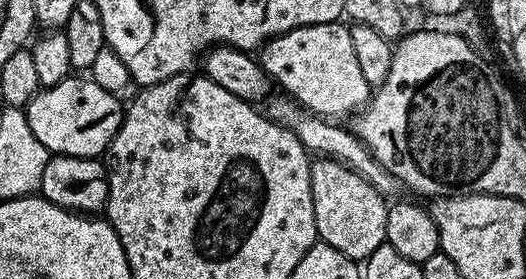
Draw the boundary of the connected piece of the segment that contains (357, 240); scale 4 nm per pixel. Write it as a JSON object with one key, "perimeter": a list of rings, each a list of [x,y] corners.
{"perimeter":[[[315,158],[310,164],[312,205],[319,240],[352,260],[365,261],[381,243],[386,242],[387,200],[366,179],[349,171],[335,159]]]}

